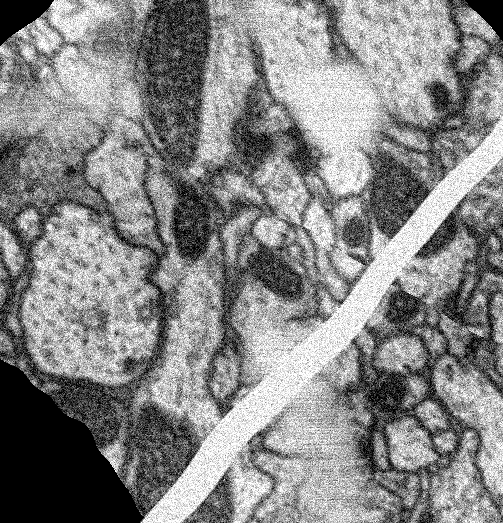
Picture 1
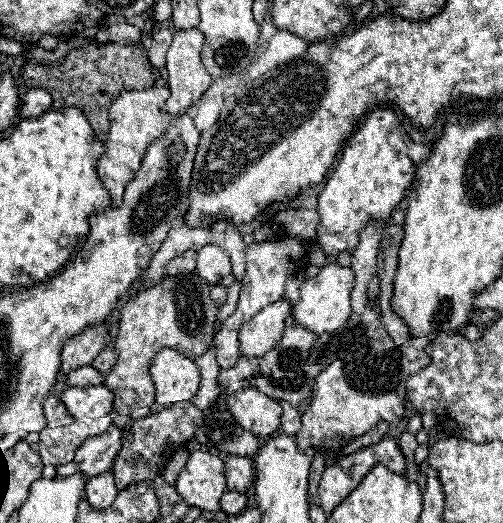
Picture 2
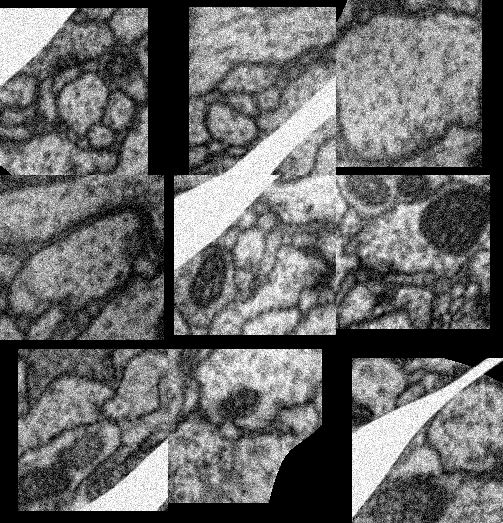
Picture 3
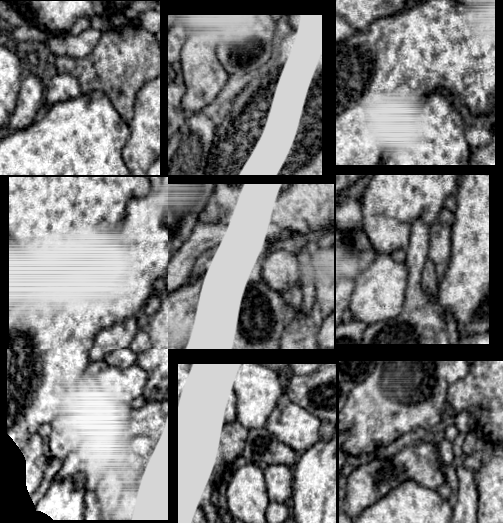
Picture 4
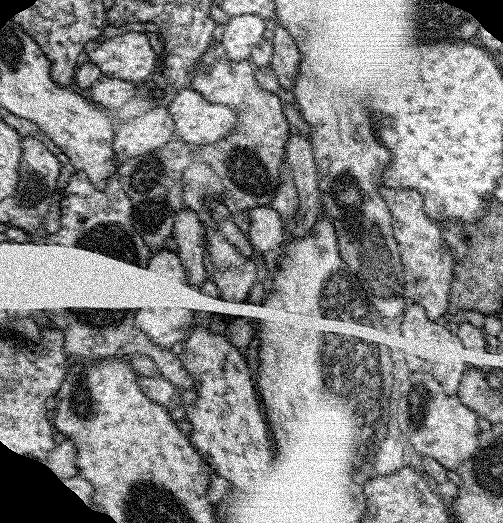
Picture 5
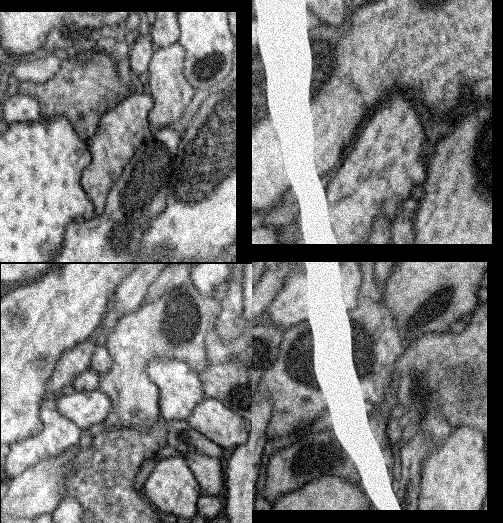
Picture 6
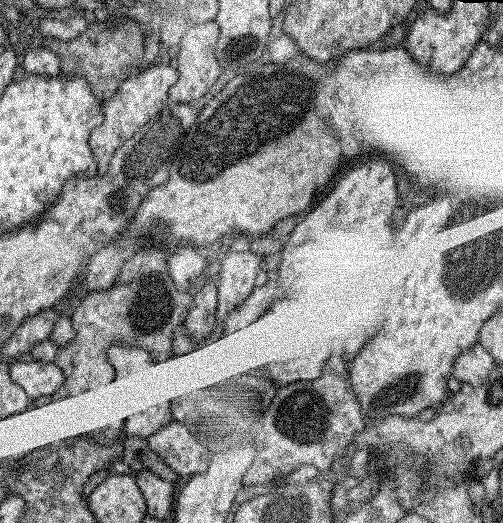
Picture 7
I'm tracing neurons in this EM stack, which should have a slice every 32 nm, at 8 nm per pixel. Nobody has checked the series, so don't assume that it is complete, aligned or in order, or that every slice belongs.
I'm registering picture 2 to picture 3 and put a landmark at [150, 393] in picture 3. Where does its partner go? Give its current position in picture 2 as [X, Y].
[199, 71]

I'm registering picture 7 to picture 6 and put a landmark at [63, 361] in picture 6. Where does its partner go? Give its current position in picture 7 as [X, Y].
[24, 326]

